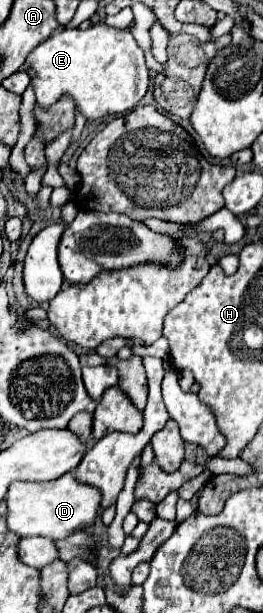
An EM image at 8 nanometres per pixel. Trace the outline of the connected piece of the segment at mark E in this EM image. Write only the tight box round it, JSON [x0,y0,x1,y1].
[23,23,149,121]

